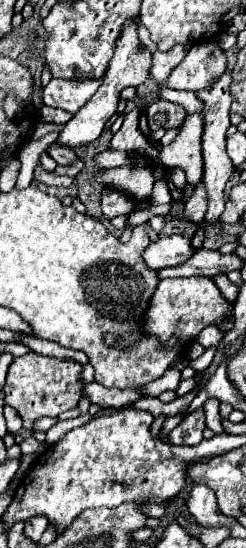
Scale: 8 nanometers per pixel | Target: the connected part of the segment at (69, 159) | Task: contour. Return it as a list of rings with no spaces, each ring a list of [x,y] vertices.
[[[53,141],[53,143],[45,149],[45,153],[47,153],[49,157],[53,157],[53,159],[57,161],[57,165],[71,165],[71,163],[77,161],[75,153],[73,153],[69,147],[65,147],[65,145],[57,143],[57,141]]]

